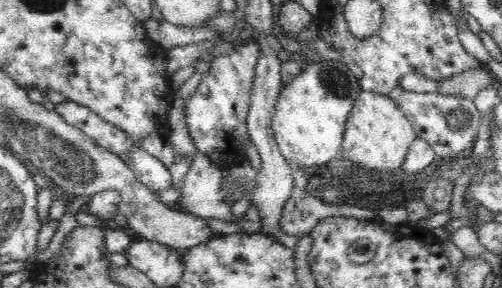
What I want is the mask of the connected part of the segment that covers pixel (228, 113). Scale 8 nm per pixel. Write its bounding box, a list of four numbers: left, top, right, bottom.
[184,39,260,169]

